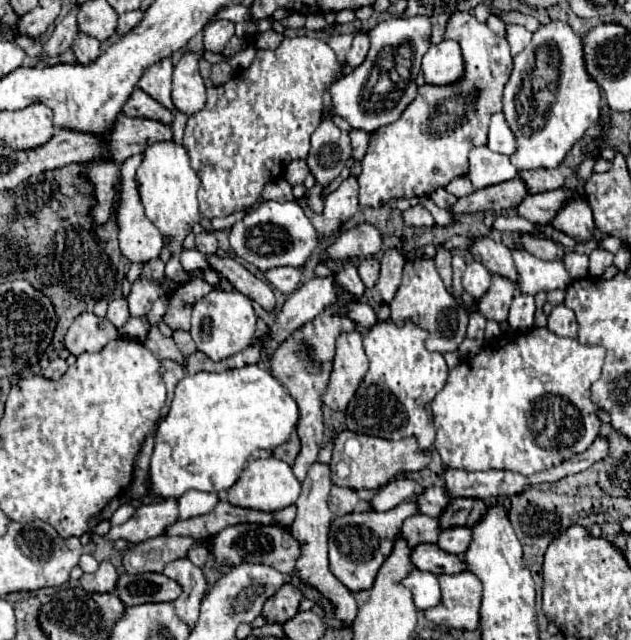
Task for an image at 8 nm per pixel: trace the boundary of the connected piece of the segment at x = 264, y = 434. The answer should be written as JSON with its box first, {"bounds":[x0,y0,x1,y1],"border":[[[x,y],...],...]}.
{"bounds":[149,364,299,498],"border":[[[245,364],[243,368],[233,368],[233,370],[225,370],[225,372],[197,372],[197,374],[185,374],[185,378],[179,380],[179,384],[175,386],[175,396],[173,396],[173,402],[171,402],[171,408],[169,408],[169,414],[167,418],[159,424],[159,430],[157,430],[157,436],[155,436],[155,450],[151,454],[151,464],[149,464],[149,476],[151,476],[151,482],[153,482],[153,492],[161,498],[179,498],[181,494],[185,494],[187,490],[199,490],[199,492],[223,492],[223,490],[229,490],[235,480],[239,478],[241,470],[243,470],[243,464],[247,462],[247,458],[255,452],[255,450],[273,450],[281,444],[285,444],[291,436],[291,432],[295,430],[299,422],[299,408],[297,408],[297,402],[293,400],[293,396],[285,390],[285,386],[273,378],[269,374],[269,370],[265,368],[259,368],[257,364]]]}

